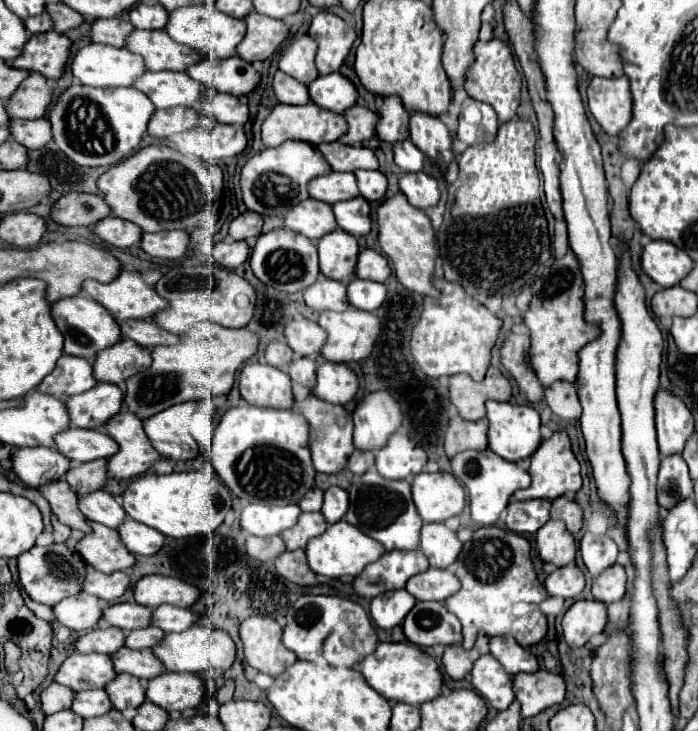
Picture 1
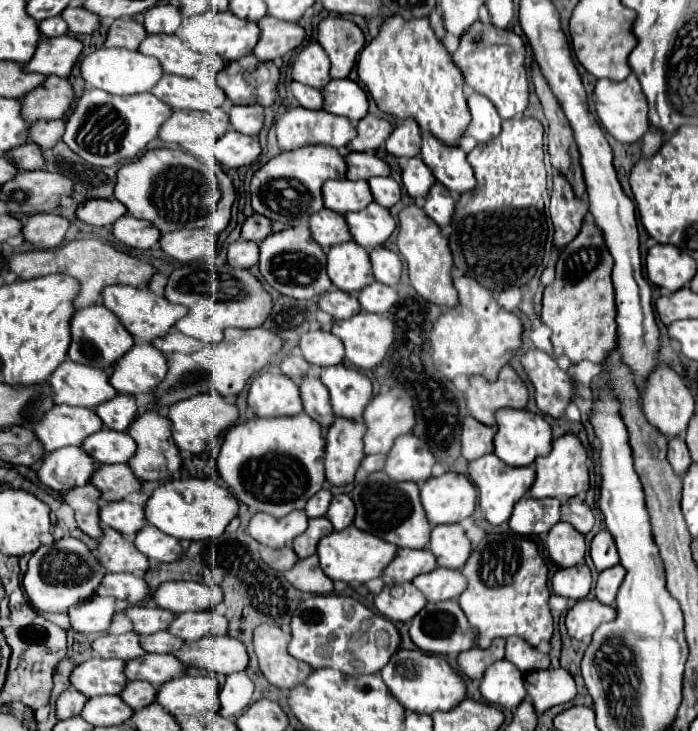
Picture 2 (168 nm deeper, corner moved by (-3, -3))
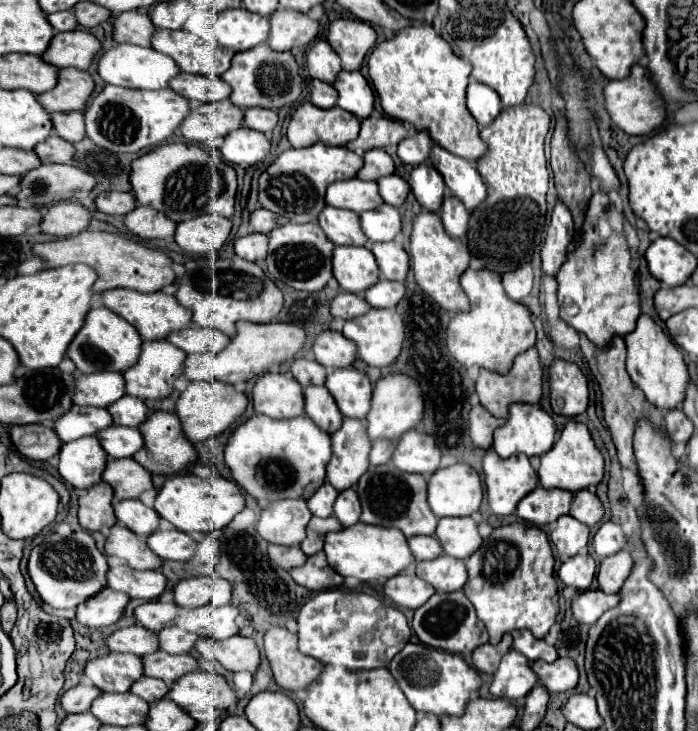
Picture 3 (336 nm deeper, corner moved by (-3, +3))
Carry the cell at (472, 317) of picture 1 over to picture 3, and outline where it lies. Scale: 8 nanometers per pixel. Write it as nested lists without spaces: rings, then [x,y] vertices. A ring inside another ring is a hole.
[[[468,268],[462,274],[460,284],[462,284],[462,288],[464,288],[468,300],[470,300],[470,310],[454,314],[454,318],[448,322],[448,326],[446,326],[446,346],[448,346],[448,352],[464,368],[480,366],[480,368],[486,368],[486,370],[496,372],[496,374],[506,374],[512,368],[512,360],[518,354],[526,352],[536,342],[536,330],[534,330],[534,324],[532,324],[532,318],[530,318],[530,310],[526,306],[518,304],[518,302],[512,302],[506,296],[504,288],[502,288],[500,275],[492,274],[488,270],[470,270]]]

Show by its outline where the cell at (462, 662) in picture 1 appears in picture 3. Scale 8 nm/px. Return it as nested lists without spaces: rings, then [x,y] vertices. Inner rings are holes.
[[[504,634],[502,640],[492,646],[492,644],[482,644],[478,646],[474,652],[472,652],[472,666],[478,670],[478,672],[484,672],[484,674],[494,674],[496,668],[498,668],[498,662],[500,658],[512,650],[512,634]]]

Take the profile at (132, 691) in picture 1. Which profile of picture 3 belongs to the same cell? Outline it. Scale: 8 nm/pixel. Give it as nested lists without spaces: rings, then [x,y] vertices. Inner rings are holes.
[[[142,676],[140,680],[136,680],[132,684],[130,692],[140,696],[142,700],[146,700],[148,704],[152,704],[152,702],[156,702],[156,700],[160,700],[160,698],[164,698],[168,694],[168,686],[162,680],[158,680],[158,678]]]

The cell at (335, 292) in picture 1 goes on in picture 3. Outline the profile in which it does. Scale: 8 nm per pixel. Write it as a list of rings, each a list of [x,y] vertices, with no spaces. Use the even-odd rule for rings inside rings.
[[[338,292],[334,296],[334,300],[330,302],[330,312],[334,318],[344,318],[344,320],[350,320],[350,318],[356,318],[356,316],[362,316],[364,312],[368,312],[368,302],[358,296],[358,294],[352,294],[352,292]]]

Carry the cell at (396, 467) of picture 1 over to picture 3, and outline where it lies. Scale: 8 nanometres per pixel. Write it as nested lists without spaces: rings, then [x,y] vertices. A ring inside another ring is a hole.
[[[408,430],[396,444],[396,450],[390,460],[402,472],[416,472],[430,476],[440,464],[440,450],[432,436],[424,436],[424,432]]]

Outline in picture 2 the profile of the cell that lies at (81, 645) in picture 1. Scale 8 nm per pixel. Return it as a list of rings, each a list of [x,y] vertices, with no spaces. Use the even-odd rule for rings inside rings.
[[[126,632],[120,636],[104,634],[92,642],[94,654],[100,658],[120,658],[120,660],[134,660],[144,656],[146,652],[140,646],[140,636],[136,632]]]

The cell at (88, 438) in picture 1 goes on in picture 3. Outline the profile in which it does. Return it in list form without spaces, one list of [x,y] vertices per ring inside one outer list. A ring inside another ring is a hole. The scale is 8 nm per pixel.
[[[110,426],[96,434],[96,440],[112,458],[128,458],[134,456],[142,446],[142,434],[138,428],[128,426]]]

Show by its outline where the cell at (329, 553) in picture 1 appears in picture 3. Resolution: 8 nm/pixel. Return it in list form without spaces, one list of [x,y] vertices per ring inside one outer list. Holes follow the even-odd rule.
[[[356,522],[348,528],[342,528],[338,532],[328,532],[324,538],[324,552],[328,558],[328,564],[340,574],[340,576],[354,576],[362,582],[380,582],[396,576],[400,570],[404,570],[408,564],[412,564],[412,554],[406,544],[406,536],[396,528],[380,528],[364,522]]]

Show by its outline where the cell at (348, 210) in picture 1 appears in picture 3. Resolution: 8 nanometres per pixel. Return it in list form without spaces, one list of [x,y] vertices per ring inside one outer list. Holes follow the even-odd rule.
[[[382,204],[380,208],[362,212],[360,224],[362,224],[362,232],[370,242],[394,240],[396,234],[402,230],[400,212],[390,204]]]

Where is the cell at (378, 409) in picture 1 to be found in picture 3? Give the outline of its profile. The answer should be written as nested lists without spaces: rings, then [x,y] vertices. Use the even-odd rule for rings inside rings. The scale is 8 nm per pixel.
[[[388,374],[376,382],[372,408],[366,418],[366,430],[370,440],[386,438],[386,440],[398,440],[404,432],[412,430],[424,416],[424,398],[420,396],[420,388],[408,376],[400,374]]]

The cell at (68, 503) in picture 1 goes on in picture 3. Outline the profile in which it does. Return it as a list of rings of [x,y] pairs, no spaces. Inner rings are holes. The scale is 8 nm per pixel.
[[[94,484],[92,488],[88,488],[88,492],[84,496],[80,496],[78,504],[78,520],[80,526],[96,532],[96,530],[104,530],[106,526],[112,528],[116,524],[116,516],[112,512],[112,498],[114,492],[110,488],[110,484]]]

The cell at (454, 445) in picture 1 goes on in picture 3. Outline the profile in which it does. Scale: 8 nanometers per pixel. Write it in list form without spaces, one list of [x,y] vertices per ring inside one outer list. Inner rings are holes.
[[[480,404],[470,410],[470,420],[468,420],[468,430],[470,430],[470,440],[476,448],[490,450],[492,448],[492,436],[494,430],[504,426],[504,418],[494,418],[488,414]]]

